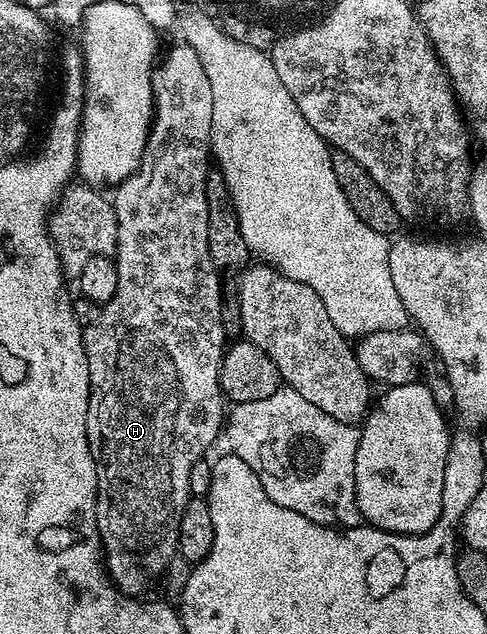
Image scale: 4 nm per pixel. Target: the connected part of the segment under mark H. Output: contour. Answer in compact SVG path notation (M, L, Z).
M178 42L169 53L160 57L159 63L153 69L153 124L149 127L149 137L147 138L147 146L145 153L141 159L141 165L135 170L135 174L131 174L122 184L116 185L114 196L111 196L111 203L115 210L115 218L117 219L117 251L115 253L115 263L118 270L118 286L115 287L115 294L100 309L97 321L93 325L84 329L85 337L85 353L87 354L87 370L89 371L89 405L87 406L87 442L89 449L93 455L95 462L95 470L97 471L97 529L101 535L101 551L103 553L103 563L106 572L109 574L110 580L113 581L118 592L130 597L137 598L142 595L141 592L149 584L149 576L160 577L173 555L177 554L177 539L179 538L179 522L183 518L183 510L190 502L189 479L191 478L191 466L195 466L195 462L199 462L206 455L205 451L212 446L217 440L217 435L222 435L223 425L227 420L227 401L221 394L221 383L219 382L219 370L221 369L221 357L224 356L227 347L227 339L225 340L226 321L223 319L223 291L221 292L221 280L218 269L214 268L211 262L211 254L207 246L207 190L205 183L211 171L211 82L207 82L207 70L203 70L203 62L199 62L199 54L195 54L195 50L189 44Z

